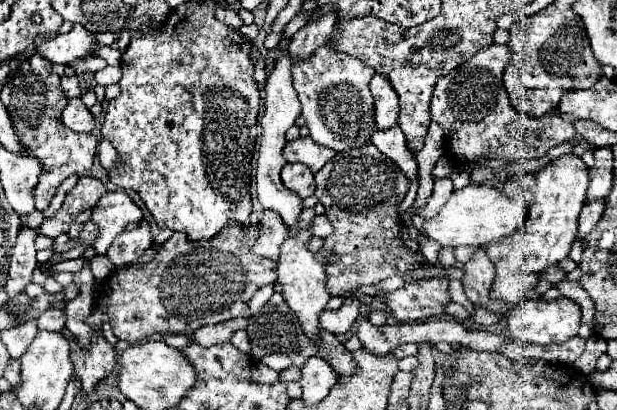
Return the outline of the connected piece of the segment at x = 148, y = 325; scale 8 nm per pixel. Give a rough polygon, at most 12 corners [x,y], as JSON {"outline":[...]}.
{"outline":[[259,226],[175,232],[93,292],[131,344],[237,316],[275,282]]}

